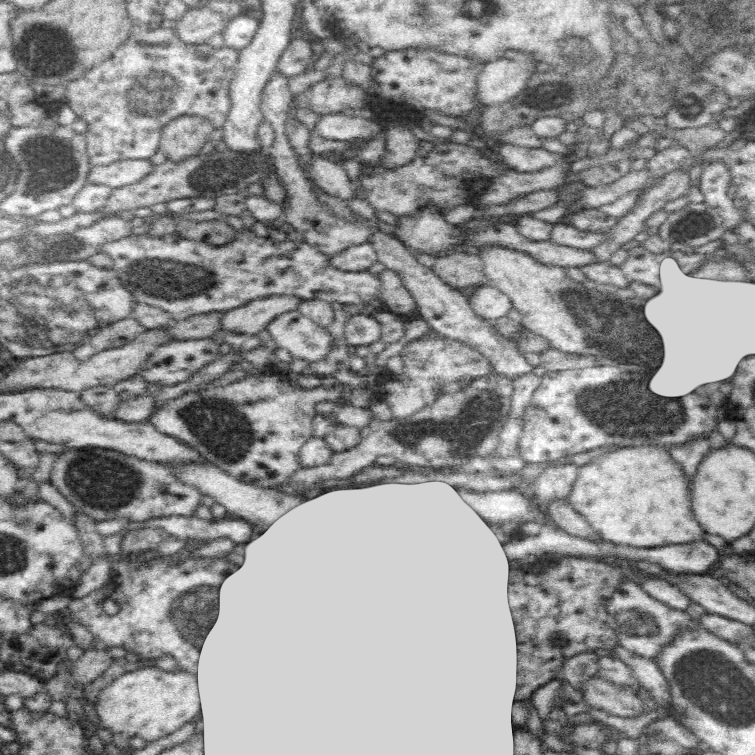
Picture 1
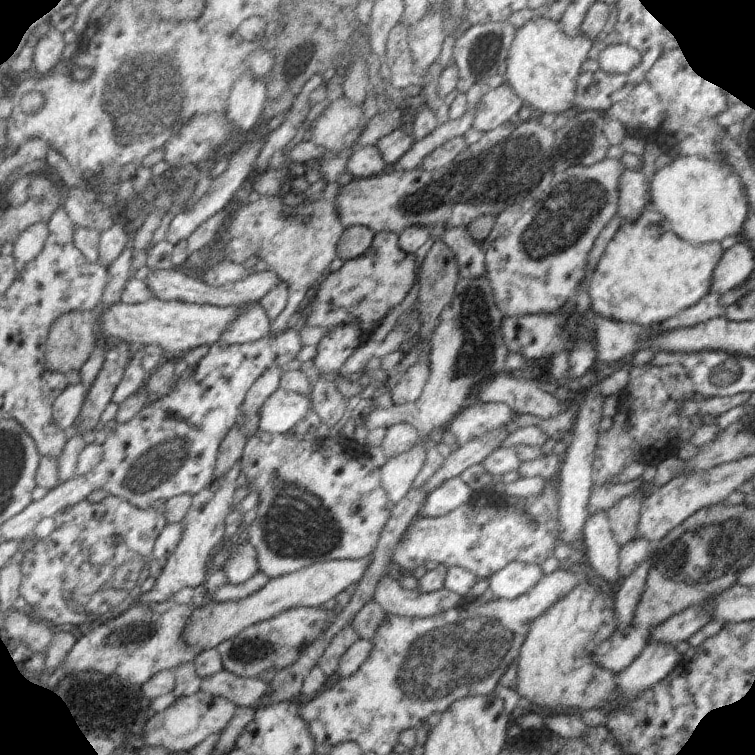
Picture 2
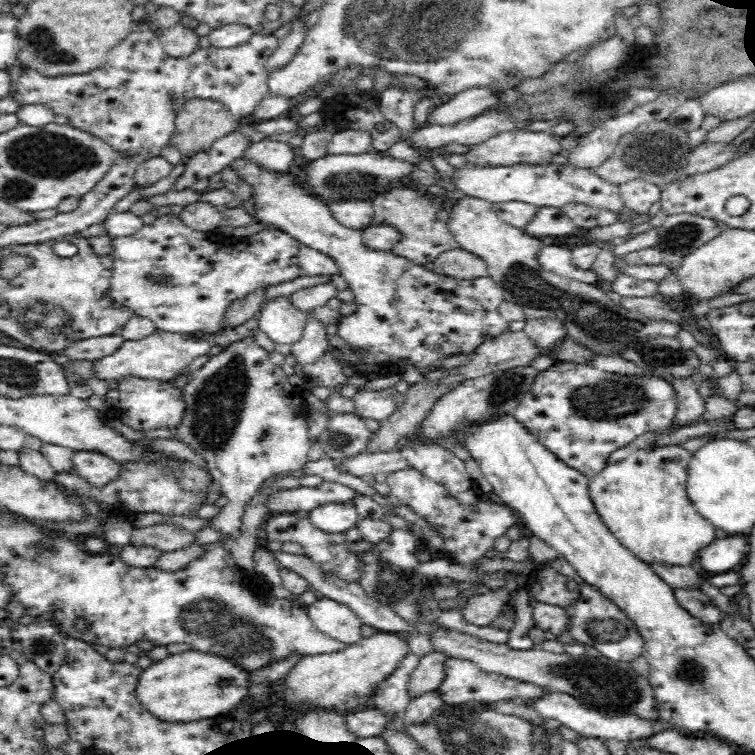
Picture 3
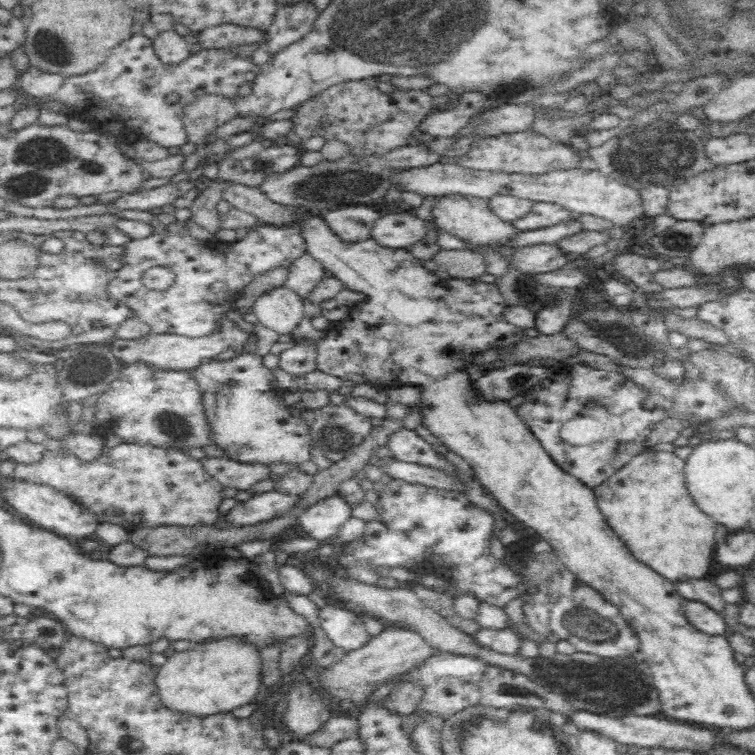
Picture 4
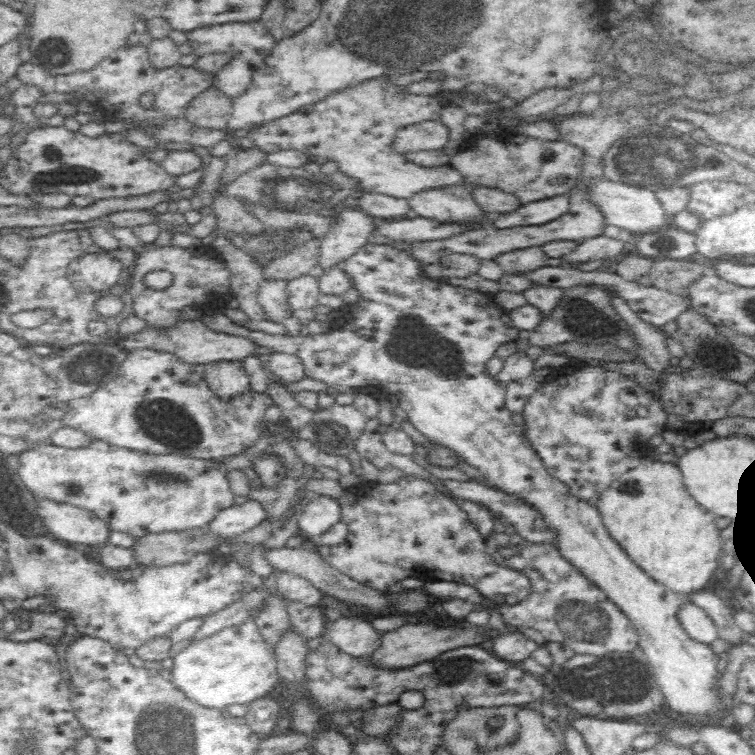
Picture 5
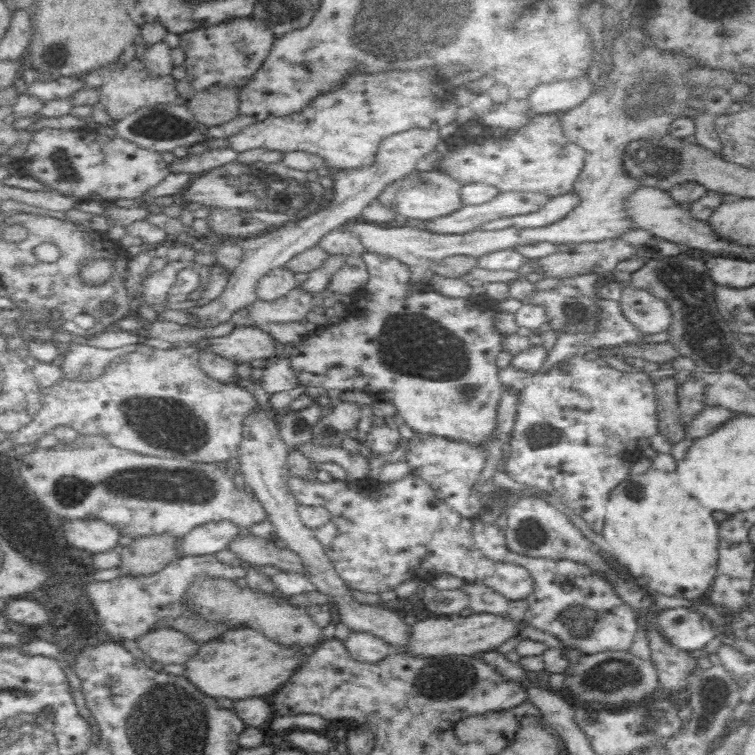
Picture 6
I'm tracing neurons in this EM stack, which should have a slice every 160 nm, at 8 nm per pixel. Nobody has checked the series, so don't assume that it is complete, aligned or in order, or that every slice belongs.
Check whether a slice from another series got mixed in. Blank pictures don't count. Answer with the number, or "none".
none

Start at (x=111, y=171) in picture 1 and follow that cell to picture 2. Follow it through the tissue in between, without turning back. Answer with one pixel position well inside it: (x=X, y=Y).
(x=67, y=408)

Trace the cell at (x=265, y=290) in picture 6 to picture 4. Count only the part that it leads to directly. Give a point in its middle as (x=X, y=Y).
(x=281, y=310)

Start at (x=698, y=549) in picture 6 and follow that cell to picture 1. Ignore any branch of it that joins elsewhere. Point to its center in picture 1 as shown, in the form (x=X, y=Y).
(x=637, y=497)

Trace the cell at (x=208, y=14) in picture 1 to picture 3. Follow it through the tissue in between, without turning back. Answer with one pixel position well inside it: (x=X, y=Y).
(x=178, y=42)

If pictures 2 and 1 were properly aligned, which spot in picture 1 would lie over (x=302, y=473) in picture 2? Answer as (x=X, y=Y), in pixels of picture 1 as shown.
(x=256, y=389)

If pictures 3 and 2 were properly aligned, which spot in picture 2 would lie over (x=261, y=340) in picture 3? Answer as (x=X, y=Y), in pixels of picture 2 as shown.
(x=270, y=436)

